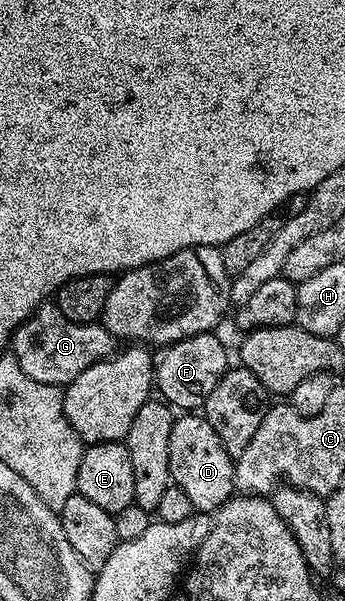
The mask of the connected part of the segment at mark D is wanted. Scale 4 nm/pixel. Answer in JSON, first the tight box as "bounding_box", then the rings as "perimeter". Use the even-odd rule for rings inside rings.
{"bounding_box":[167,412,235,512],"perimeter":[[[185,412],[174,417],[171,436],[167,440],[169,476],[172,485],[183,488],[194,511],[215,512],[224,502],[234,497],[233,467],[235,459],[223,448],[215,428],[197,412]]]}

